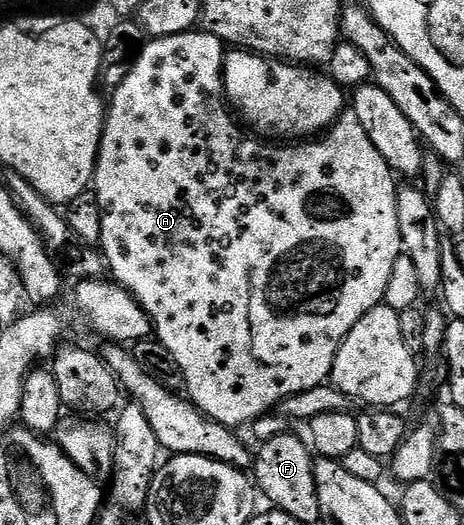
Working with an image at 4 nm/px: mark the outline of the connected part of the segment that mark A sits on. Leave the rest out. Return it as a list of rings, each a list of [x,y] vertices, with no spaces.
[[[203,29],[152,39],[139,48],[129,75],[111,92],[112,99],[110,95],[106,107],[104,132],[96,158],[94,194],[102,213],[102,237],[98,247],[107,270],[112,270],[111,278],[125,287],[150,317],[155,338],[160,338],[161,345],[176,362],[188,386],[186,395],[190,402],[214,421],[241,429],[262,418],[271,407],[279,408],[290,396],[329,382],[336,354],[350,329],[354,329],[370,309],[383,304],[390,272],[394,270],[394,261],[398,261],[402,248],[398,229],[397,176],[382,153],[374,149],[374,141],[366,137],[366,129],[362,129],[362,121],[358,121],[356,114],[350,109],[345,110],[323,137],[288,145],[292,147],[271,147],[268,144],[271,142],[253,137],[239,122],[236,124],[232,120],[233,112],[226,106],[224,93],[225,54],[226,44]]]

